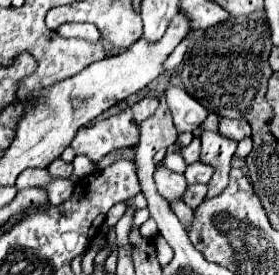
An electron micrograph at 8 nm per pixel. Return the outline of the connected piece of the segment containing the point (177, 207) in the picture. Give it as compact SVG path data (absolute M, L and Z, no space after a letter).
M177 200L171 203L171 209L179 218L180 222L183 224L185 230L187 231L194 218L194 210L189 206L186 206L184 202L179 202Z

